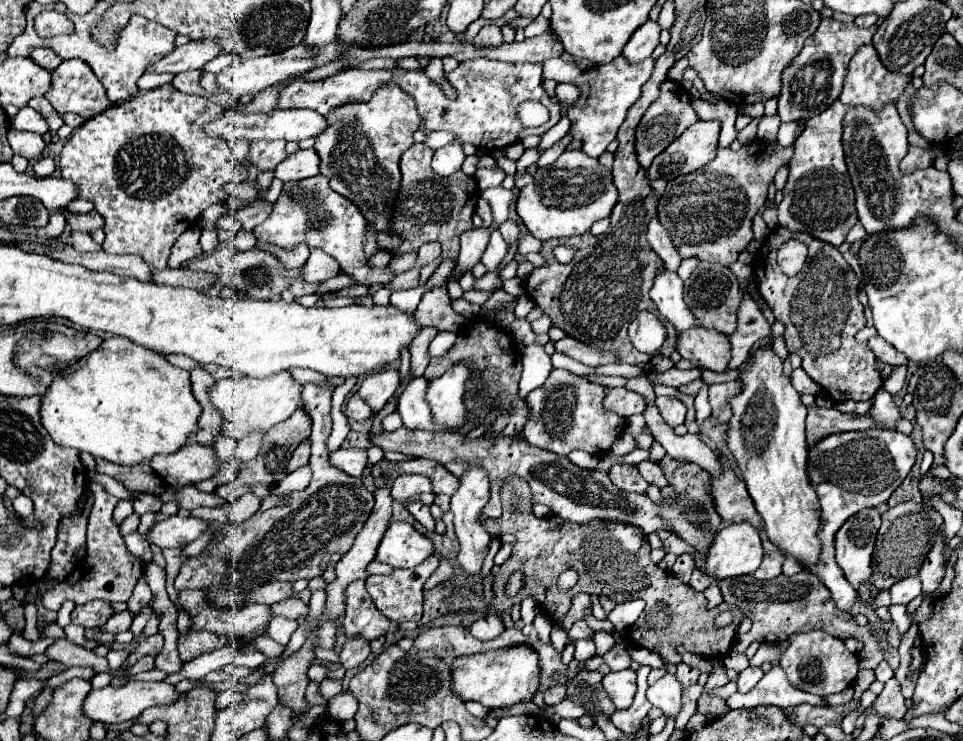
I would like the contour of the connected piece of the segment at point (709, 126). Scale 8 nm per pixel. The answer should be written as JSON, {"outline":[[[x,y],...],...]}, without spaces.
{"outline":[[[697,121],[681,137],[677,137],[661,155],[657,155],[647,169],[649,179],[675,179],[687,175],[717,155],[721,123],[719,121]]]}

